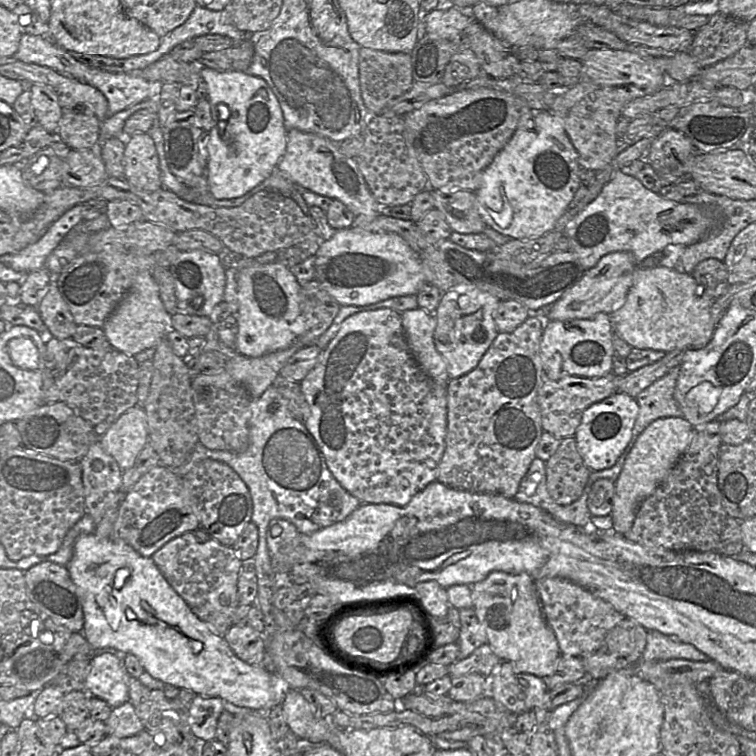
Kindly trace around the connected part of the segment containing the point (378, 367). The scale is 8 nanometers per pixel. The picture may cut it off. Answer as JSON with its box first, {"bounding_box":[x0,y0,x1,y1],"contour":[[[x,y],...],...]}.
{"bounding_box":[300,308,447,506],"contour":[[[389,308],[363,311],[347,317],[341,324],[335,337],[320,353],[320,359],[300,382],[301,391],[308,404],[308,417],[303,420],[308,431],[319,445],[327,466],[339,484],[361,504],[392,504],[405,506],[428,484],[436,481],[438,466],[445,450],[447,432],[447,398],[446,390],[436,385],[418,367],[405,339],[401,313]]]}

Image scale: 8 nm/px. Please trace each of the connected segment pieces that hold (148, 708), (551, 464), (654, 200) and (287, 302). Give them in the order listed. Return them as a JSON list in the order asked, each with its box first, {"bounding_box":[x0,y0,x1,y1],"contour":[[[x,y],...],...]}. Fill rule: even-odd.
[{"bounding_box":[129,679,198,750],"contour":[[[129,679],[129,701],[135,713],[141,720],[144,730],[154,736],[159,746],[165,744],[190,745],[197,750],[198,739],[194,736],[189,725],[188,704],[177,698],[168,698],[162,690],[149,689],[138,679]]]},{"bounding_box":[545,437,591,505],"contour":[[[574,437],[561,440],[556,452],[545,462],[547,490],[558,505],[576,501],[586,487],[591,470],[584,464]]]},{"bounding_box":[563,170,714,270],"contour":[[[617,170],[599,195],[567,225],[563,234],[569,240],[569,251],[588,270],[604,255],[615,251],[629,252],[637,261],[643,261],[663,254],[670,244],[694,244],[707,234],[714,218],[711,208],[665,199],[648,190],[635,177]]]},{"bounding_box":[235,257,304,357],"contour":[[[239,257],[236,264],[238,295],[238,332],[235,350],[247,357],[285,349],[304,329],[302,291],[291,270],[278,262],[261,264],[254,258]]]}]

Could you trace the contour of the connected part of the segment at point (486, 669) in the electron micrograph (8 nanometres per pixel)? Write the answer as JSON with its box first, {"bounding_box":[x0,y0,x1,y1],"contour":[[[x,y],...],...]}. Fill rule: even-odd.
{"bounding_box":[448,643,502,677],"contour":[[[488,643],[478,647],[472,654],[463,659],[457,659],[449,666],[448,674],[457,677],[468,673],[491,675],[493,669],[502,660],[493,652]]]}

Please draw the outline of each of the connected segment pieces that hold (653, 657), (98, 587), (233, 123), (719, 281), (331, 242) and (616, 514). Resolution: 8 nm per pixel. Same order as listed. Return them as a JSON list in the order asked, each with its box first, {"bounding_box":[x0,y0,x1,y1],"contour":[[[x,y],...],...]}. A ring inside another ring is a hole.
[{"bounding_box":[642,630,710,662],"contour":[[[649,630],[642,661],[658,662],[670,659],[710,660],[706,654],[691,644],[684,643],[655,630]]]},{"bounding_box":[66,533,285,714],"contour":[[[94,533],[84,534],[76,539],[73,556],[66,568],[79,590],[84,614],[82,633],[94,653],[111,652],[123,659],[125,654],[134,654],[153,678],[179,689],[191,690],[196,695],[218,697],[226,705],[265,714],[274,706],[281,705],[285,687],[279,679],[263,666],[250,665],[239,659],[223,635],[215,632],[192,612],[150,557],[141,556],[123,541],[111,537],[99,538]]]},{"bounding_box":[200,67,287,200],"contour":[[[207,67],[200,69],[200,77],[207,84],[210,113],[214,122],[206,142],[208,192],[217,200],[240,198],[270,176],[285,153],[287,131],[284,127],[283,114],[275,95],[261,78],[245,72],[218,72]],[[220,103],[225,104],[229,109],[229,118],[226,120],[223,136],[218,129],[219,120],[216,114]]]},{"bounding_box":[691,258,730,298],"contour":[[[708,258],[702,260],[695,266],[691,274],[698,284],[697,295],[701,298],[720,298],[730,287],[727,282],[727,267],[719,259]]]},{"bounding_box":[315,227,426,306],"contour":[[[352,227],[335,230],[334,234],[330,239],[324,240],[320,243],[315,257],[315,280],[320,283],[324,290],[326,290],[340,306],[366,306],[393,297],[413,294],[417,295],[417,292],[420,287],[426,283],[423,267],[417,254],[402,238],[393,234],[371,233],[363,231],[361,229],[353,229]]]},{"bounding_box":[611,417,695,534],"contour":[[[666,417],[653,421],[638,437],[615,480],[612,500],[611,532],[625,534],[633,525],[640,503],[649,497],[689,446],[695,428],[684,417]]]}]

